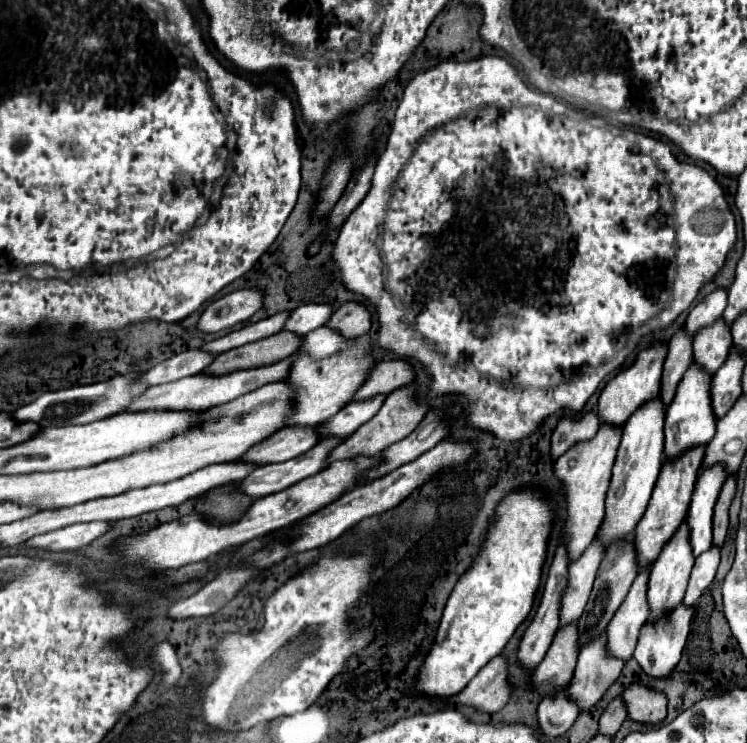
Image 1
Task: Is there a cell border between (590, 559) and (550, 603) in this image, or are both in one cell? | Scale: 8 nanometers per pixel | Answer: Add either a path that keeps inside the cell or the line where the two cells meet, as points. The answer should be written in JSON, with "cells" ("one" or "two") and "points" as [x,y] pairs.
{"cells":"two","points":[[560,626],[561,602],[563,594],[565,593],[565,590],[568,586],[569,566],[571,562]]}

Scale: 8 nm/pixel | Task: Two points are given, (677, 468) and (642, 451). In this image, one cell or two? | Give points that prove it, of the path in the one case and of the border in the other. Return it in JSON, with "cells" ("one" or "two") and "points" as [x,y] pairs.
{"cells":"two","points":[[633,535],[651,499],[653,488],[665,458]]}

